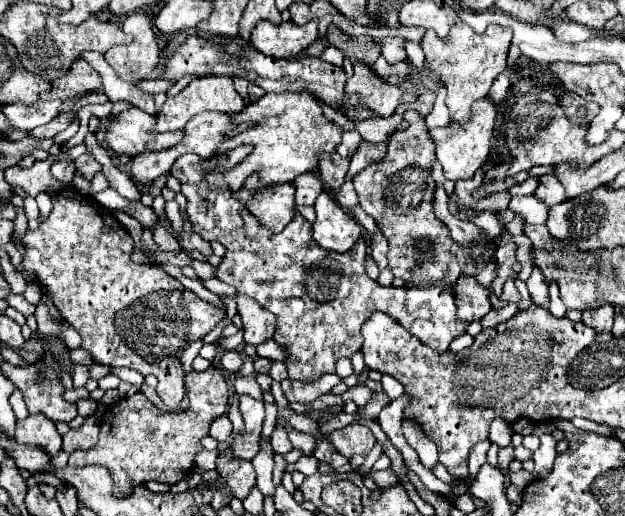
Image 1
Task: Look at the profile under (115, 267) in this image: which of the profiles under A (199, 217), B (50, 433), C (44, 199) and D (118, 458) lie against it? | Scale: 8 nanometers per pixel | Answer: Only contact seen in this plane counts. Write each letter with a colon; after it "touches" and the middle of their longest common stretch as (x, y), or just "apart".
A: apart
B: apart
C: touches (53, 206)
D: touches (184, 382)

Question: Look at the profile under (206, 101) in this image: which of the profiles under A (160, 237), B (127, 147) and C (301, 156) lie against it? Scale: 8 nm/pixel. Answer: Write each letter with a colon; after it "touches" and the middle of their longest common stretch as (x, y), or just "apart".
A: apart
B: touches (164, 131)
C: touches (241, 110)

